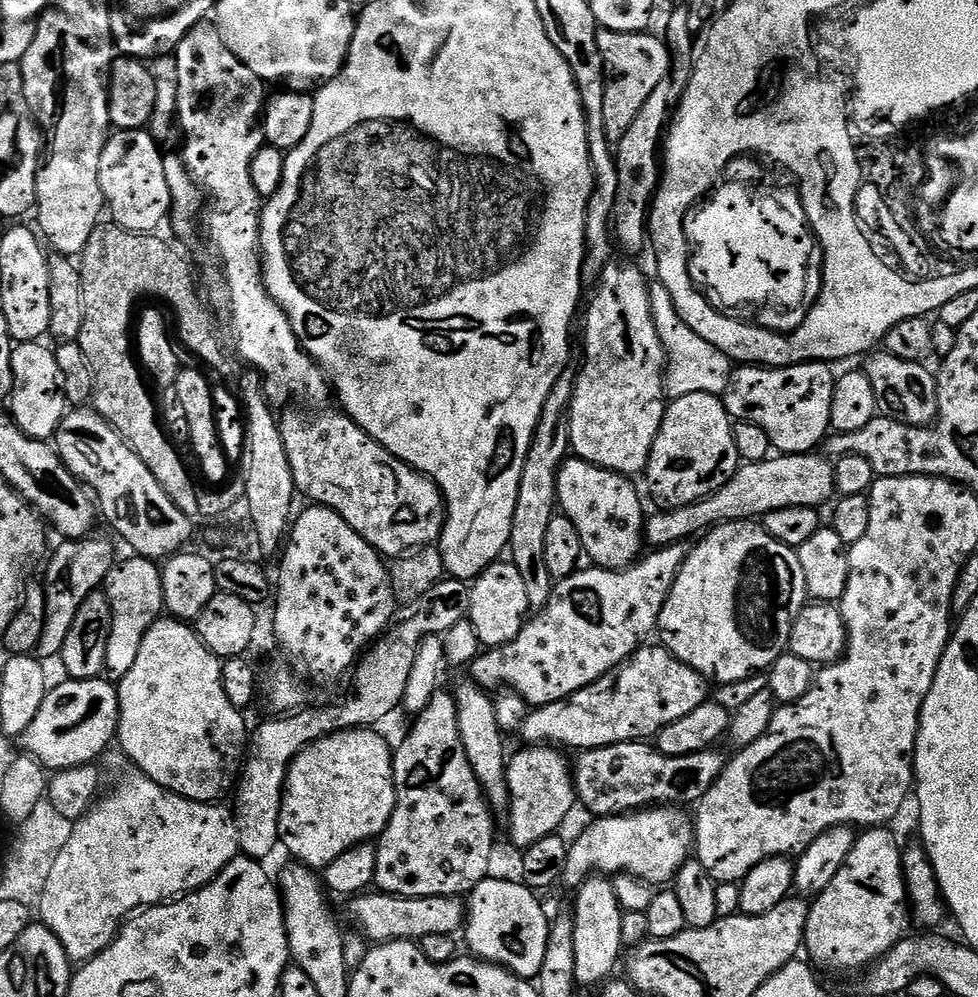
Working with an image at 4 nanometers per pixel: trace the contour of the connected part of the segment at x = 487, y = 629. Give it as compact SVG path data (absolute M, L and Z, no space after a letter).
M511 562L491 564L482 575L471 581L470 589L467 621L474 626L474 634L478 634L481 645L488 650L498 650L514 642L530 616L526 586L522 574L518 574L518 566Z

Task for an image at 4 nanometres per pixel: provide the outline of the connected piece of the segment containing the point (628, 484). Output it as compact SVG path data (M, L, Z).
M579 458L564 461L556 474L556 502L559 511L574 522L582 538L584 556L595 567L619 570L637 563L640 547L645 547L646 511L631 479L619 472L607 472Z

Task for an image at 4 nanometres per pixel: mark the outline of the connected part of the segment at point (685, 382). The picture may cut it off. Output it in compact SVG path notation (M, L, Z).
M658 282L649 283L648 293L654 326L662 338L665 352L665 395L672 400L696 393L722 396L734 371L732 361L682 322L678 310L674 310L674 298L670 298L670 290L666 290L666 286Z

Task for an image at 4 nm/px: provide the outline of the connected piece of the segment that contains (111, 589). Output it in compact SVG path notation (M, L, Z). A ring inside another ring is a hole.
M131 558L113 563L110 574L104 579L102 591L108 597L112 621L110 622L110 638L106 642L106 662L103 675L109 681L118 682L126 678L138 658L138 649L142 647L142 638L146 638L146 630L154 626L156 620L165 615L164 595L162 594L162 568L152 558Z

